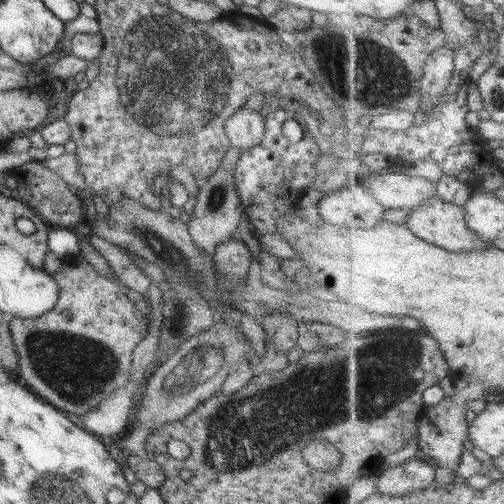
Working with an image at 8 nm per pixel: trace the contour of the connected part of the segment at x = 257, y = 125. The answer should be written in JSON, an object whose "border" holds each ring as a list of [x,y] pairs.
{"border":[[[242,106],[224,124],[230,146],[240,150],[248,149],[260,143],[265,133],[265,119],[260,111]]]}

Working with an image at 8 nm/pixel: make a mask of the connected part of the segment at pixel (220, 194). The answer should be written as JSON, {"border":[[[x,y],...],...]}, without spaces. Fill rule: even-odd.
{"border":[[[220,166],[200,185],[192,210],[193,220],[187,224],[189,234],[194,243],[212,257],[222,242],[237,237],[240,219],[245,217],[244,213],[240,195],[234,184],[234,169],[224,169],[224,166]]]}

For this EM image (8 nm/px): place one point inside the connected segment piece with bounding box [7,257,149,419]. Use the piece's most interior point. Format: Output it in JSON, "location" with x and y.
{"location":[73,356]}

